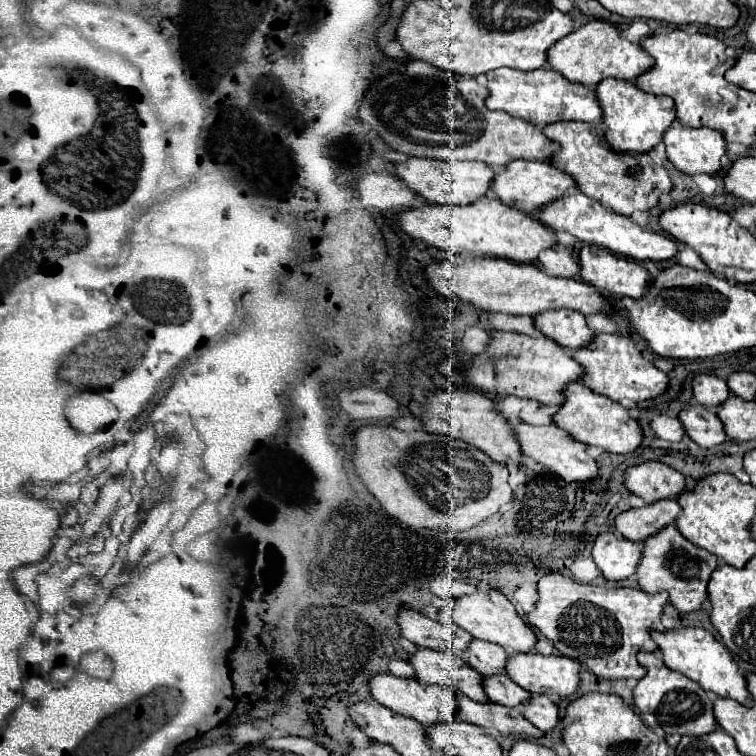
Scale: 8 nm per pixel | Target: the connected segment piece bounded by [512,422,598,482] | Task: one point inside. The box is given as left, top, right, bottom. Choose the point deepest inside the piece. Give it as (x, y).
(548, 445)

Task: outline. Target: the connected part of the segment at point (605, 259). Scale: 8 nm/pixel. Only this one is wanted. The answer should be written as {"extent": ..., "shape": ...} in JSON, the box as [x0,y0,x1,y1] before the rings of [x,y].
{"extent":[578,246,650,298],"shape":[[[584,246],[580,250],[578,276],[600,292],[628,298],[644,296],[650,280],[650,274],[638,262],[616,256],[598,246]]]}

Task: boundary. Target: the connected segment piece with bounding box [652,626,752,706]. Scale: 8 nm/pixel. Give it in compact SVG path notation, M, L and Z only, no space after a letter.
M690 626L690 628L678 628L678 630L666 630L666 632L652 632L652 640L658 644L658 650L662 654L662 660L668 668L684 674L686 678L698 682L704 690L714 692L716 696L734 698L740 704L750 706L752 700L746 690L746 678L738 672L736 662L732 660L730 652L722 642L718 642L708 630Z

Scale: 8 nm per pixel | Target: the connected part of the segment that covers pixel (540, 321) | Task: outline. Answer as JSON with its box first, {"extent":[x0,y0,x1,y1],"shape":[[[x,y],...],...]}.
{"extent":[534,310,594,350],"shape":[[[576,310],[540,312],[538,316],[534,316],[534,326],[544,336],[562,344],[568,350],[576,350],[576,348],[588,344],[594,336],[594,332],[588,328],[584,316]]]}

